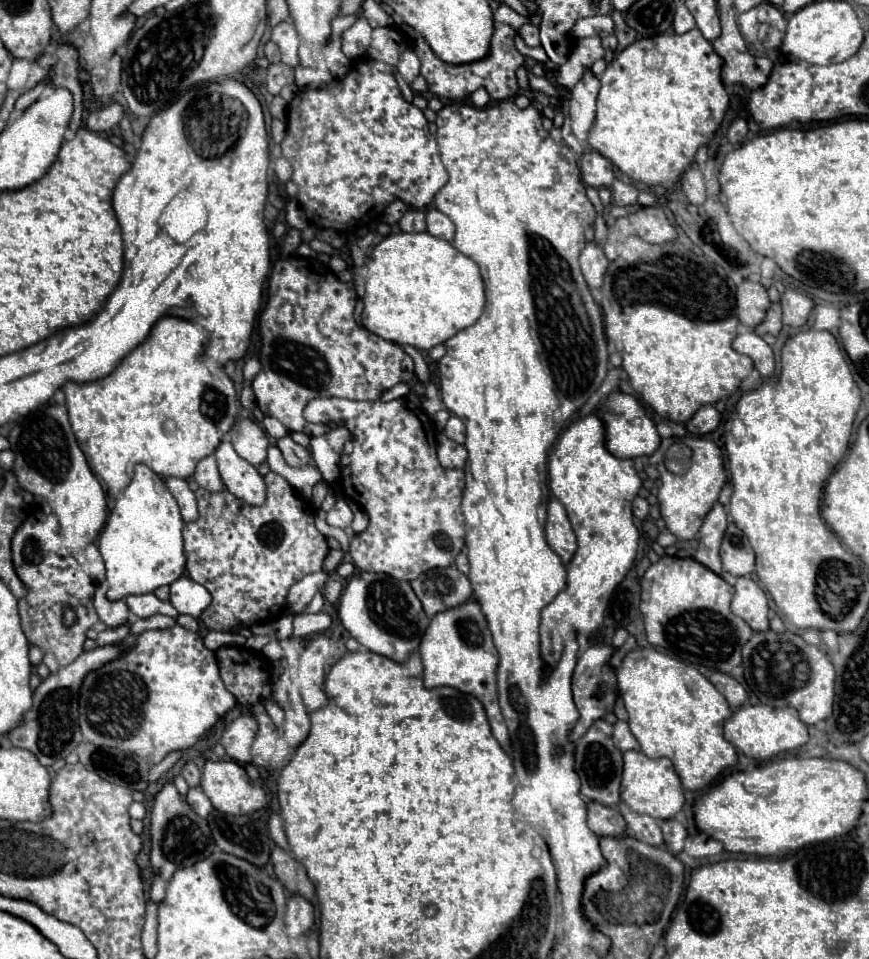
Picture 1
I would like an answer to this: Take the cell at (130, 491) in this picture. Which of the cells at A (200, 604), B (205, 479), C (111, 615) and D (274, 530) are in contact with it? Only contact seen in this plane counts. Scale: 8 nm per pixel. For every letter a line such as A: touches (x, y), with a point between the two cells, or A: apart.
A: touches (177, 579)
B: apart
C: touches (107, 596)
D: touches (183, 548)

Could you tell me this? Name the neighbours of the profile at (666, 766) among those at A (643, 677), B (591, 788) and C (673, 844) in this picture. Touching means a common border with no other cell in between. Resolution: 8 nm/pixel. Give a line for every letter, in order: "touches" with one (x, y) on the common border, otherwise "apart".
A: touches (669, 759)
B: touches (621, 776)
C: touches (668, 819)

